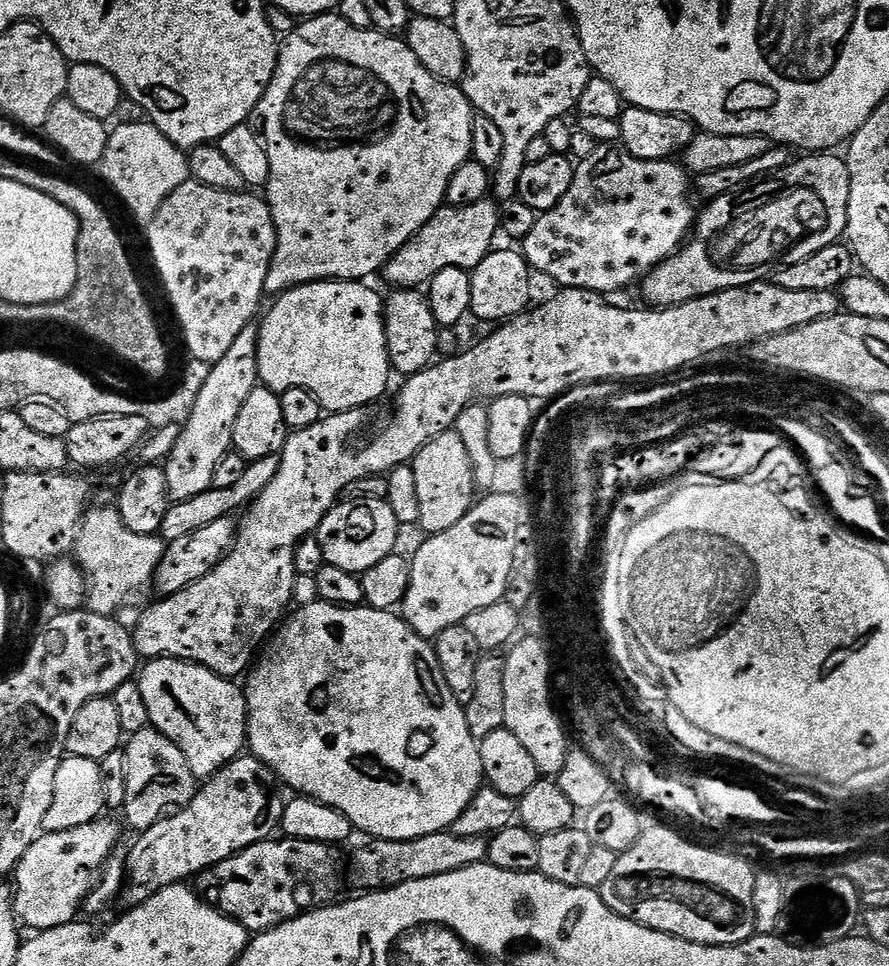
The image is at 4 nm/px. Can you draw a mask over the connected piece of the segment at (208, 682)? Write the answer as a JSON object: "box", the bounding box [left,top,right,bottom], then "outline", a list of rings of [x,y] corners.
{"box":[138,658,246,778],"outline":[[[161,658],[148,660],[139,669],[138,683],[144,708],[148,712],[148,722],[156,731],[161,732],[170,742],[182,750],[186,762],[190,766],[193,777],[207,778],[213,776],[218,769],[235,760],[245,751],[246,744],[241,737],[245,735],[246,709],[241,689],[235,688],[233,681],[227,676],[220,676],[204,668],[201,664],[192,664],[188,660],[170,660]]]}

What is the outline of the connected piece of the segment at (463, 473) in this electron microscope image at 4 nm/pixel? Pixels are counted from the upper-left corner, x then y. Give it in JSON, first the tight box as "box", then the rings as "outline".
{"box":[410,430,478,534],"outline":[[[445,430],[427,440],[410,461],[414,474],[414,490],[418,496],[418,528],[424,534],[441,532],[454,526],[458,518],[472,508],[478,496],[476,476],[472,473],[470,454],[455,430]]]}

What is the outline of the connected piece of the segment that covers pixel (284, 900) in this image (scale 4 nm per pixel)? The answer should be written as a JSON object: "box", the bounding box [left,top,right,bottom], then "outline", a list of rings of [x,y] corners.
{"box":[194,838,341,934],"outline":[[[271,838],[258,841],[232,857],[218,862],[212,868],[201,872],[195,877],[194,888],[199,895],[214,908],[226,913],[231,920],[244,925],[249,933],[259,934],[283,920],[293,920],[309,909],[318,908],[333,903],[341,895],[340,892],[340,860],[333,849],[326,844],[306,842],[305,840],[290,840],[287,838]]]}

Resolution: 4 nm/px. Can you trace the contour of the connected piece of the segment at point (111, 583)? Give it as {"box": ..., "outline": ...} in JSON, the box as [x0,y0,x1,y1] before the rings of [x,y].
{"box":[73,510,166,616],"outline":[[[114,510],[87,511],[81,517],[73,546],[77,553],[74,555],[75,559],[90,587],[87,593],[87,611],[97,612],[103,616],[112,616],[115,608],[123,606],[124,599],[135,590],[138,584],[147,582],[146,573],[154,571],[156,564],[158,568],[166,551],[165,541],[159,535],[134,534],[129,527],[120,522],[119,513]]]}

